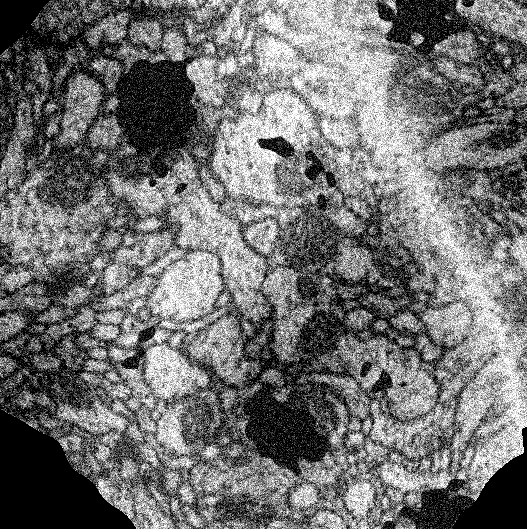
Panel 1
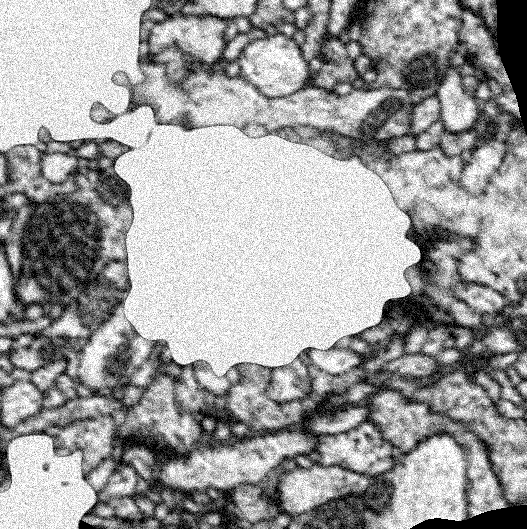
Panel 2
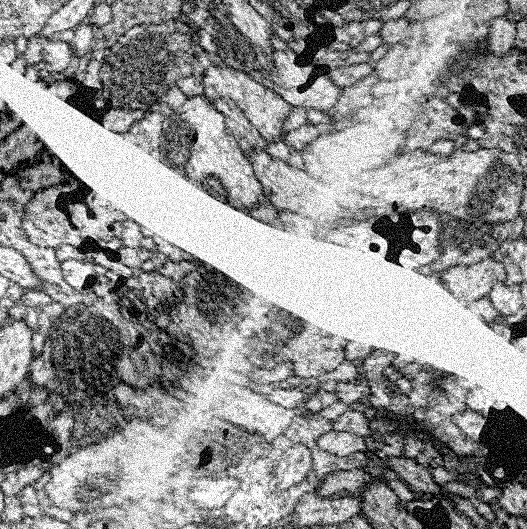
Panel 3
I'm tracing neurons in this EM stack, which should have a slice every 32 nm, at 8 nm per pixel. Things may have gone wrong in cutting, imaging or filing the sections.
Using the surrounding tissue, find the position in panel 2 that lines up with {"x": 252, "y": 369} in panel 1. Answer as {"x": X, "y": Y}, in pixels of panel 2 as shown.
{"x": 158, "y": 42}

